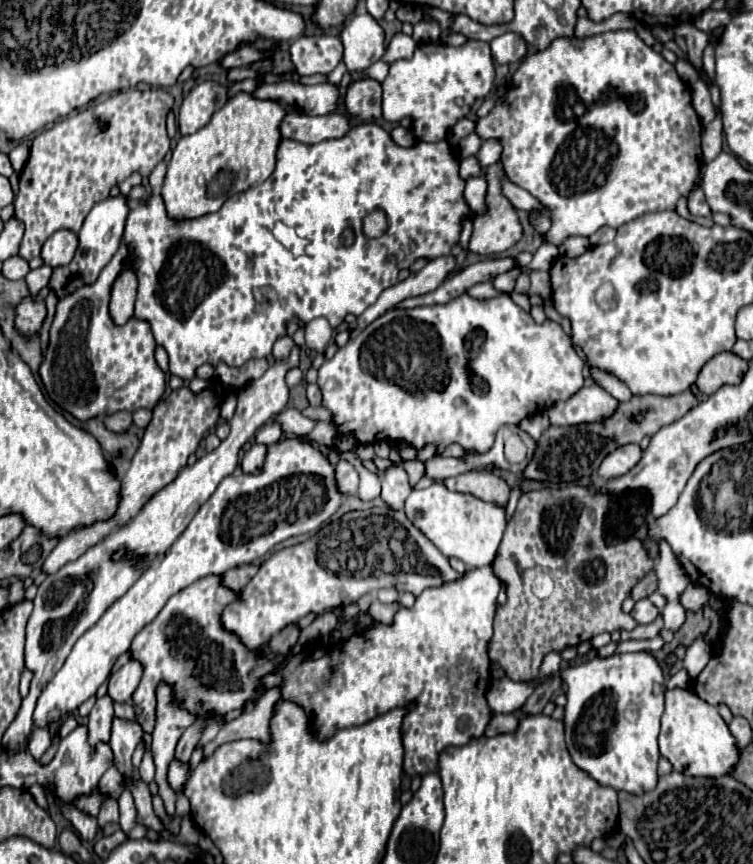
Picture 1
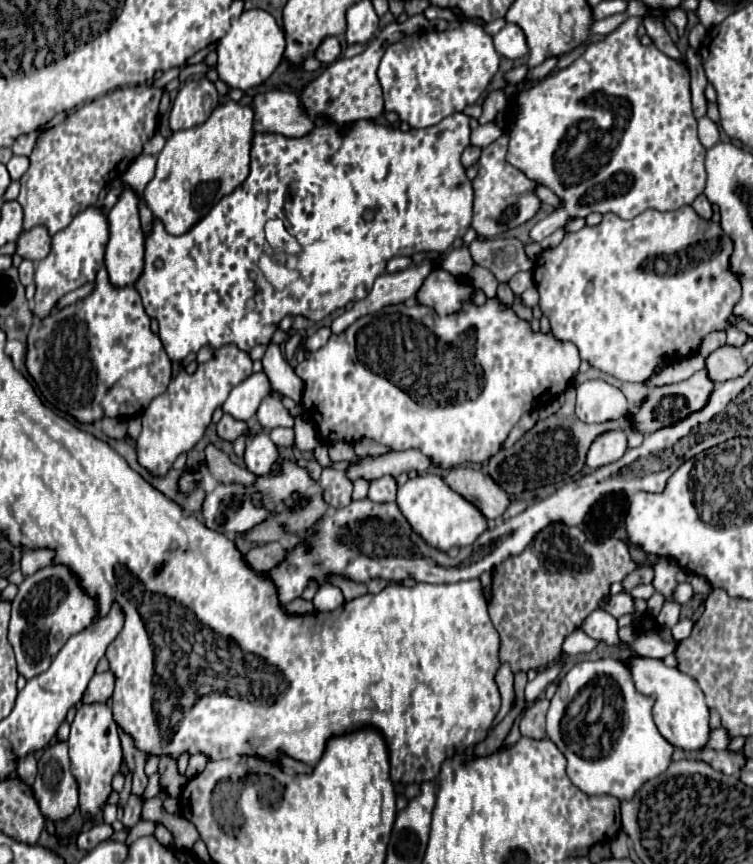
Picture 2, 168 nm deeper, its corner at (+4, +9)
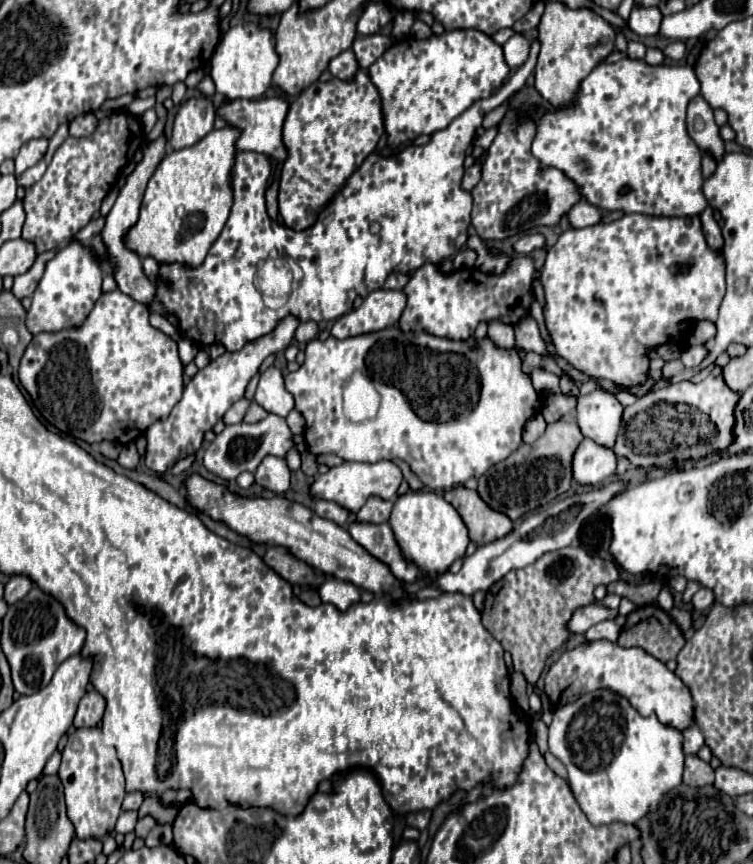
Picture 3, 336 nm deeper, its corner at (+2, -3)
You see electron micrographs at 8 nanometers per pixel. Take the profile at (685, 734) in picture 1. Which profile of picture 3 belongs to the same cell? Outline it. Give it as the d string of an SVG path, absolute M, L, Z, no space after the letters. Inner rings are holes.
M609 641L585 643L573 651L565 651L545 677L545 693L549 695L553 709L599 687L607 687L627 697L641 715L655 713L663 725L677 731L685 731L695 725L695 705L689 687L661 661L637 647L625 649Z

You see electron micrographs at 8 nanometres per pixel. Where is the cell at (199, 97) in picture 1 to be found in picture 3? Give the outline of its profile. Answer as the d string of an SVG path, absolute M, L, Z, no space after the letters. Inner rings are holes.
M195 97L187 99L179 107L179 111L175 115L175 123L173 123L173 133L171 133L169 145L173 149L183 149L183 147L191 147L199 139L203 139L213 129L211 121L215 119L215 113L211 111L211 115L213 117L209 117L209 113L203 115L203 111L199 109Z

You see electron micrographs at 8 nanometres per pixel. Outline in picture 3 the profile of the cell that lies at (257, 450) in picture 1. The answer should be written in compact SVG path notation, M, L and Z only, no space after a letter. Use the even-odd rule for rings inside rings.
M267 455L263 463L255 469L255 483L273 491L273 493L283 493L289 489L289 467L285 459L279 459L275 455Z

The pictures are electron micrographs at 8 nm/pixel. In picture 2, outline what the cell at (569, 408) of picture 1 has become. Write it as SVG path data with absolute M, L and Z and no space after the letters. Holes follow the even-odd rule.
M583 381L577 387L577 403L575 403L575 413L583 423L605 423L605 421L615 421L627 413L629 405L625 395L601 381Z

